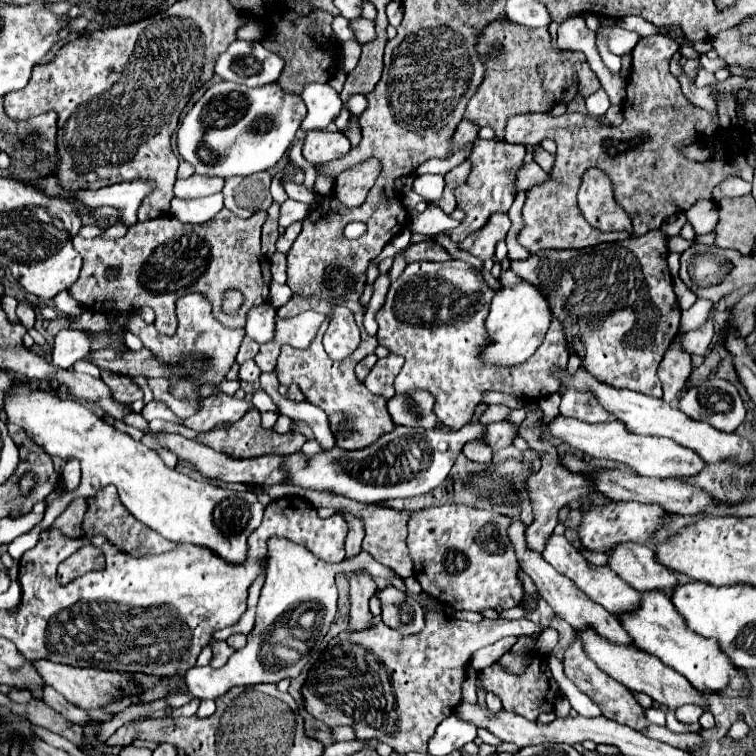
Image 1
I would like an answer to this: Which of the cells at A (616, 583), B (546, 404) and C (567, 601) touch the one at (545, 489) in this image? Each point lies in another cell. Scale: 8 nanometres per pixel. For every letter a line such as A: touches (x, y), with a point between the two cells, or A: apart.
A: touches (545, 541)
B: touches (541, 411)
C: touches (528, 544)

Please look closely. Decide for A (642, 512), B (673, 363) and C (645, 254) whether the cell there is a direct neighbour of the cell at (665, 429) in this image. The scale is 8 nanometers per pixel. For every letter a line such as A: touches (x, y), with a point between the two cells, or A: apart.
A: apart
B: touches (666, 402)
C: touches (616, 386)

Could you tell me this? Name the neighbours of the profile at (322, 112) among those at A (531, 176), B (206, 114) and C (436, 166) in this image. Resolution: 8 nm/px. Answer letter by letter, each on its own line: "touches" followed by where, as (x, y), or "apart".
A: apart
B: touches (306, 110)
C: apart

